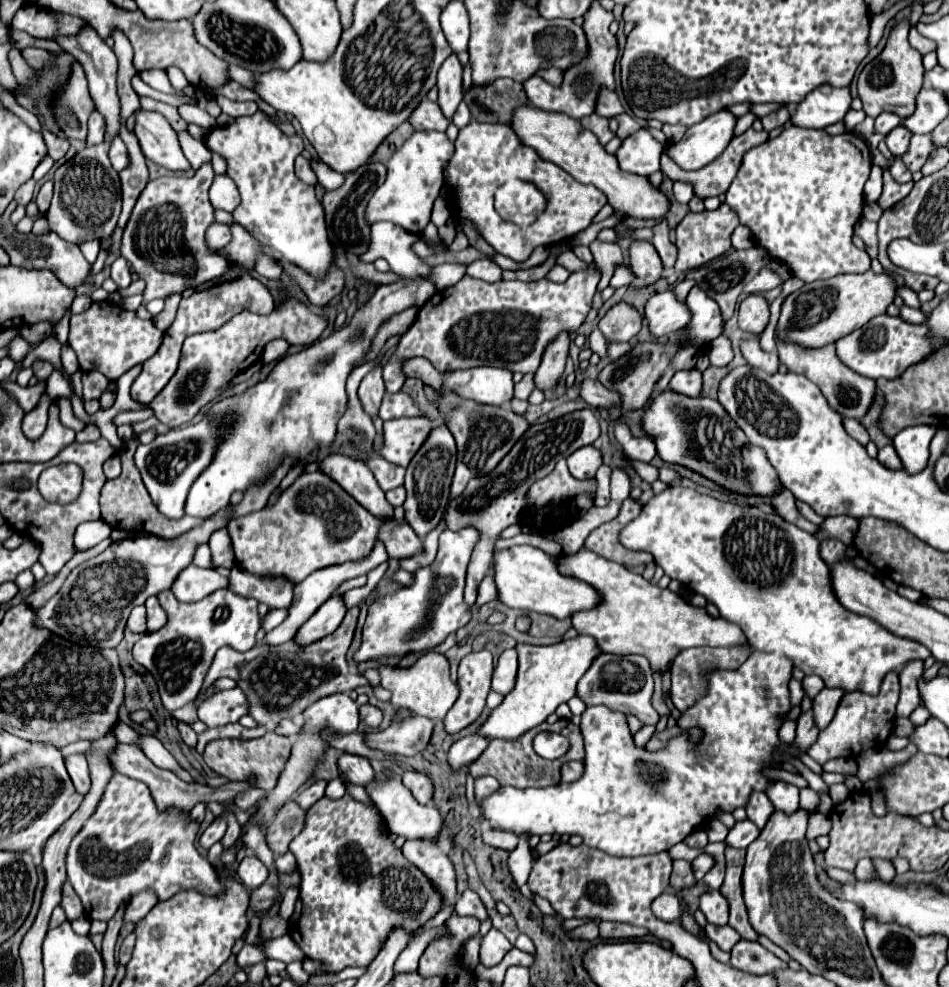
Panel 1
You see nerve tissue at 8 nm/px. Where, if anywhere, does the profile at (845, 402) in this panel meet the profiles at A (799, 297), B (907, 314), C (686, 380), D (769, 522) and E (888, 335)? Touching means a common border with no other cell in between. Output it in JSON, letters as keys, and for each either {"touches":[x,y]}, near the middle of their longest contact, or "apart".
{"A":{"touches":[803,345]},"B":"apart","C":"apart","D":"apart","E":{"touches":[851,368]}}

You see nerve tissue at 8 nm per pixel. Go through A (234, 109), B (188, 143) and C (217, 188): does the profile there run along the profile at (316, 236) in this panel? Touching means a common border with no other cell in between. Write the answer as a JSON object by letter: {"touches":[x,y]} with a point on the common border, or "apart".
{"A":{"touches":[247,115]},"B":{"touches":[207,147]},"C":{"touches":[236,189]}}

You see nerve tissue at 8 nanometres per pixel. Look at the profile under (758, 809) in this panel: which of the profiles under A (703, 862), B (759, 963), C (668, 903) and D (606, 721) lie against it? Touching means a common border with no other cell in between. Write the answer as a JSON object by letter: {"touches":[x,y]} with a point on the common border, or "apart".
{"A":"apart","B":"apart","C":"apart","D":{"touches":[752,794]}}

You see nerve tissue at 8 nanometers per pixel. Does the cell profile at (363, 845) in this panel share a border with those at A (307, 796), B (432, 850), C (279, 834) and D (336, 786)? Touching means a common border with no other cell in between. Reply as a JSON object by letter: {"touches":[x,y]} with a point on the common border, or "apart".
{"A":{"touches":[315,802]},"B":{"touches":[424,873]},"C":{"touches":[301,829]},"D":{"touches":[336,798]}}

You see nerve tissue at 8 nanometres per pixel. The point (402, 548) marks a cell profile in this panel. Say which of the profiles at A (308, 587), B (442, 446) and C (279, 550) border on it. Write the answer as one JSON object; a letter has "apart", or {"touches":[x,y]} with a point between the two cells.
{"A":{"touches":[384,547]},"B":{"touches":[413,529]},"C":{"touches":[378,530]}}

